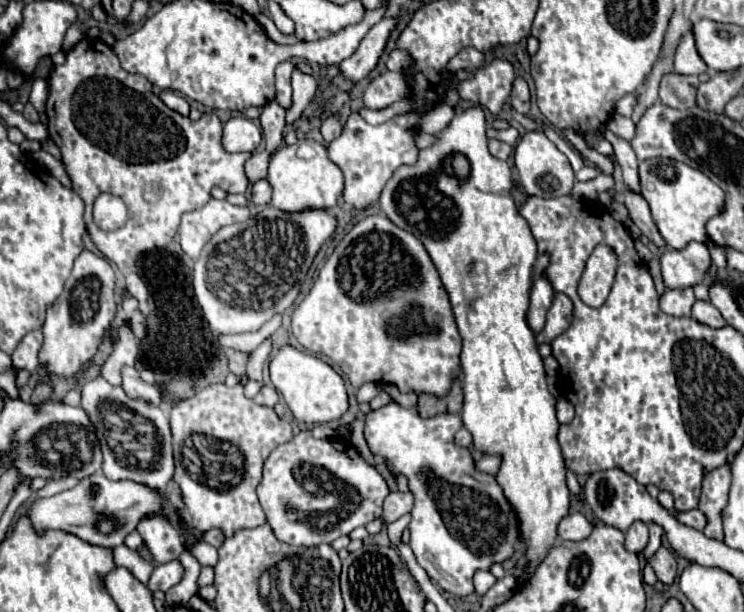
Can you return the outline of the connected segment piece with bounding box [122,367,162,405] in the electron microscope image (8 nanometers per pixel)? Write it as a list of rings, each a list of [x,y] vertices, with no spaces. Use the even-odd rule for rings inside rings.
[[[124,367],[122,369],[122,389],[132,399],[148,401],[150,405],[160,405],[162,403],[162,395],[160,395],[158,387],[144,383],[134,367]]]

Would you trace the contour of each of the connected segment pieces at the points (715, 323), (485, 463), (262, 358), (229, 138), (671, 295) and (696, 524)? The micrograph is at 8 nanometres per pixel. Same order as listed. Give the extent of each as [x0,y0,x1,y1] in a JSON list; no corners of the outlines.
[[692,301,726,327],[476,457,500,475],[247,339,271,381],[222,117,262,153],[660,287,696,317],[678,509,708,531]]

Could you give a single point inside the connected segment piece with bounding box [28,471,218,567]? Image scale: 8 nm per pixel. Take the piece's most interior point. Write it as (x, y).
(102, 512)

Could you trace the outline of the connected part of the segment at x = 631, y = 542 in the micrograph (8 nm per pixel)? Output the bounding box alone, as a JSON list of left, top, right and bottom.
[624,521,648,553]

